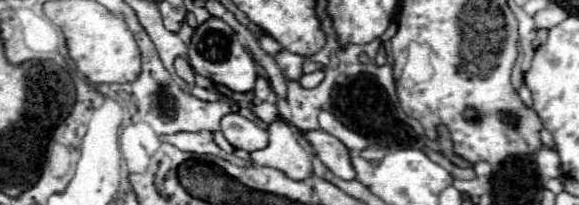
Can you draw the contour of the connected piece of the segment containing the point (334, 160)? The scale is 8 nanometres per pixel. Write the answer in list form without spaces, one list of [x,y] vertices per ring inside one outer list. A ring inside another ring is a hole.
[[[314,129],[314,131],[304,131],[304,139],[314,147],[318,159],[340,179],[350,181],[356,179],[356,171],[352,167],[352,157],[348,147],[336,139],[334,135]]]

